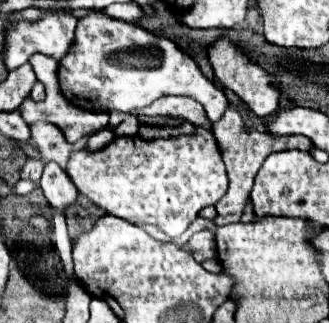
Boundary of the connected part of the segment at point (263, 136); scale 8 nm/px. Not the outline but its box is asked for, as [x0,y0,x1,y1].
[214,109,312,225]

